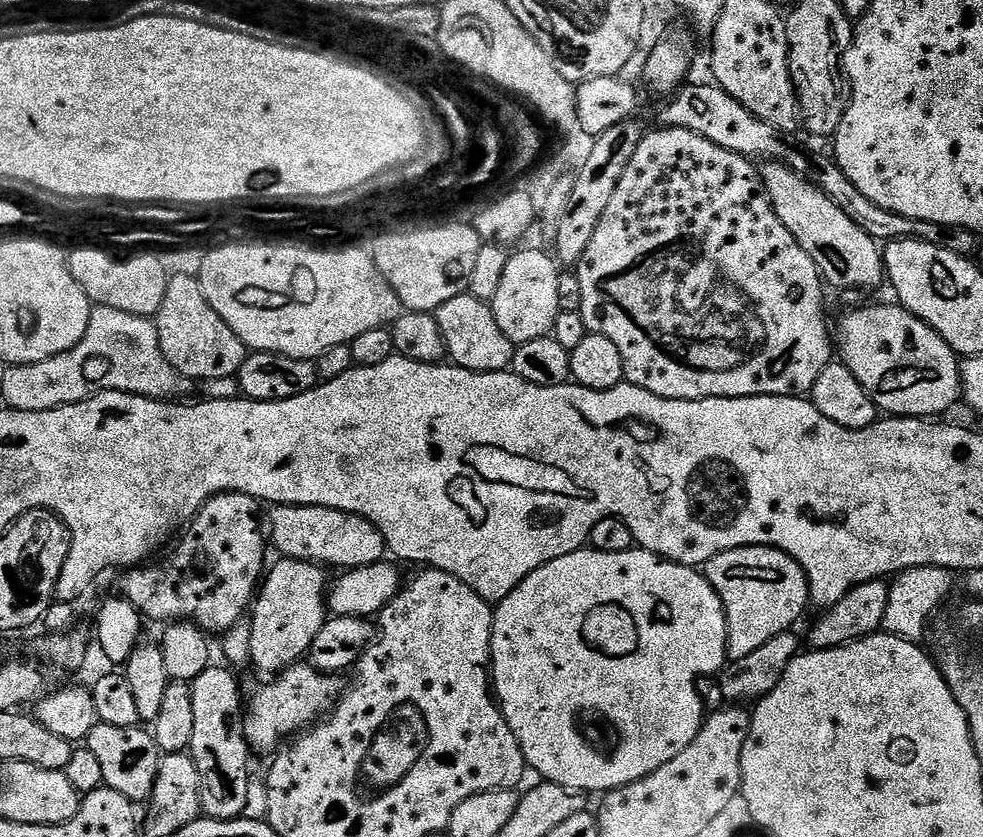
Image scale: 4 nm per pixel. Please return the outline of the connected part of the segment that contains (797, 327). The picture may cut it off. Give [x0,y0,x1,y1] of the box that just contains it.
[575,126,834,400]

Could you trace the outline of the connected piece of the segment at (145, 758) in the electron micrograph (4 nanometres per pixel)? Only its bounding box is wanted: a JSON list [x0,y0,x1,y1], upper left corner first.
[86,722,162,802]

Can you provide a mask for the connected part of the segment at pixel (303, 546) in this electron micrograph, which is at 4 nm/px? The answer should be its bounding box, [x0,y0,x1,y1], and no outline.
[270,504,386,570]

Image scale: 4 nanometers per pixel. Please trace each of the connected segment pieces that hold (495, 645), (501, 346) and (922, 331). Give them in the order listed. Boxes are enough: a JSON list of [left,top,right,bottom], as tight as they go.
[[490,546,728,794],[434,294,514,372],[834,304,962,417]]

